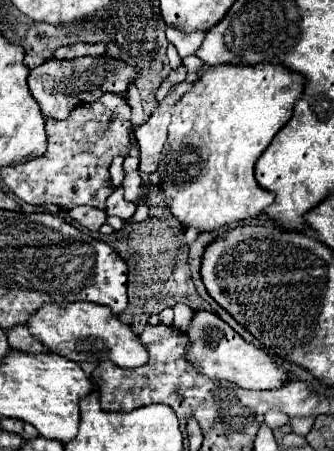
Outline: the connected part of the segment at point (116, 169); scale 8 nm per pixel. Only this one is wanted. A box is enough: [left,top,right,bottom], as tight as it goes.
[110,156,124,186]

